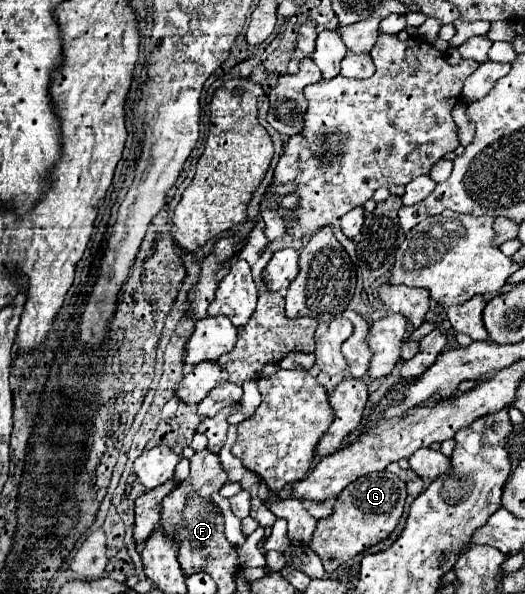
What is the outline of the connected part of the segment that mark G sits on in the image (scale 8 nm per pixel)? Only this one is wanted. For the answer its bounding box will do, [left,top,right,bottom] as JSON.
[310,471,406,573]

